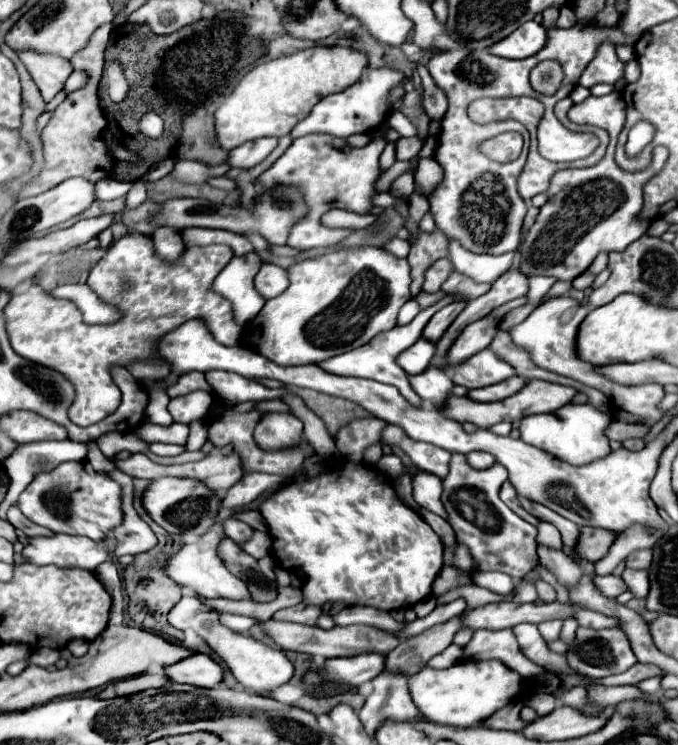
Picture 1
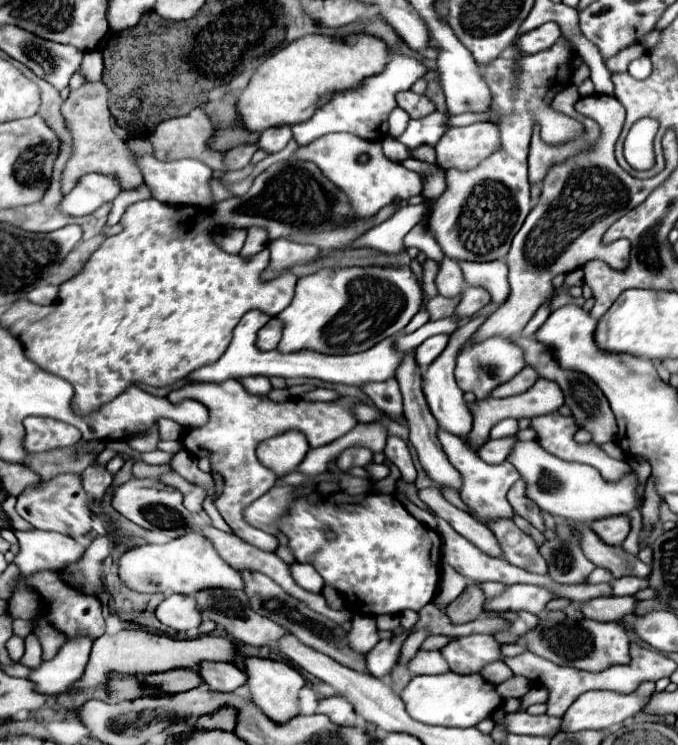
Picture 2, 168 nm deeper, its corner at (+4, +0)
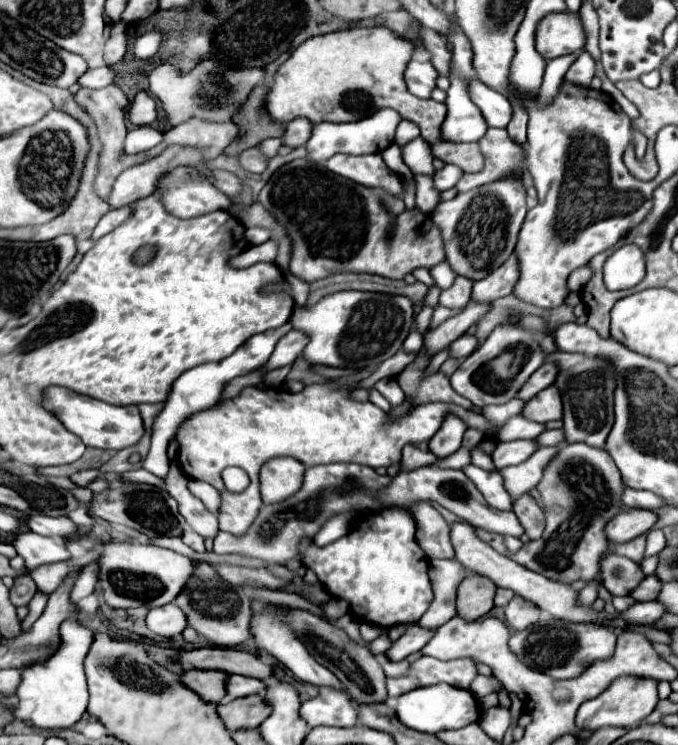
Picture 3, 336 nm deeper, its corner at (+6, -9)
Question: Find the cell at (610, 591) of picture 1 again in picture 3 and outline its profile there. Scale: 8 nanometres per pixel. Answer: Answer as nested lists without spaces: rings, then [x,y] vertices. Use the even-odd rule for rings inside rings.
[[[652,574],[652,576],[646,576],[646,578],[640,582],[640,586],[632,590],[630,596],[632,596],[636,602],[656,600],[658,594],[660,594],[660,588],[662,588],[662,582],[658,582],[656,574]]]

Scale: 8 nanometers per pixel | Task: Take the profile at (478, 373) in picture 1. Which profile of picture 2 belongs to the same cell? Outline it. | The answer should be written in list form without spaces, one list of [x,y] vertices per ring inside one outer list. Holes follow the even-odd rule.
[[[490,337],[482,343],[474,343],[468,349],[462,349],[462,353],[458,355],[456,361],[456,383],[462,391],[472,391],[476,395],[476,399],[486,399],[488,393],[510,381],[516,373],[520,373],[524,369],[524,359],[522,359],[522,349],[516,347],[510,339],[502,339],[502,337]]]

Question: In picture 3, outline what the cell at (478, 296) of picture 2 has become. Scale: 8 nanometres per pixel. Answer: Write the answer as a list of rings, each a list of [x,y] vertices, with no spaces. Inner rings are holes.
[[[512,254],[490,276],[474,282],[472,298],[478,302],[492,302],[496,298],[512,294],[516,282],[518,282],[518,258],[516,258],[516,254]]]

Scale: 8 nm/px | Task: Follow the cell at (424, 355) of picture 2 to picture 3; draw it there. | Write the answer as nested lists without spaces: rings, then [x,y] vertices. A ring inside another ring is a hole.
[[[464,334],[464,336],[460,336],[458,340],[454,340],[454,342],[450,344],[450,354],[452,354],[454,358],[466,358],[466,356],[470,356],[470,354],[476,350],[476,346],[478,346],[476,336]]]

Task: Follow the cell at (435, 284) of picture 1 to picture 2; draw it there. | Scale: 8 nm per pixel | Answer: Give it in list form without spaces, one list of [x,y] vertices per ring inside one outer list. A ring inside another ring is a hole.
[[[444,257],[436,275],[436,287],[442,297],[456,297],[466,289],[466,281],[458,267],[458,261]]]

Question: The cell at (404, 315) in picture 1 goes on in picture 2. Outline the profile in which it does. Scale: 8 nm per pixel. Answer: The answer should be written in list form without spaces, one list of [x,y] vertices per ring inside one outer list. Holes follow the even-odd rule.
[[[422,307],[414,317],[412,317],[412,321],[404,327],[404,331],[402,333],[412,333],[412,331],[416,331],[420,325],[424,325],[428,321],[428,311]]]

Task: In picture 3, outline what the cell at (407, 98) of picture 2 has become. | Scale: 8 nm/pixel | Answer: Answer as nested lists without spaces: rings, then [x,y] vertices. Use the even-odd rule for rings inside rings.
[[[348,28],[322,36],[314,36],[300,44],[292,56],[276,72],[270,92],[266,96],[266,110],[278,122],[290,122],[298,116],[318,122],[352,122],[360,120],[372,110],[392,108],[404,120],[418,124],[422,138],[432,146],[432,154],[442,162],[460,166],[466,172],[478,172],[484,166],[482,152],[478,156],[478,144],[454,144],[446,142],[440,134],[440,126],[446,118],[446,106],[434,100],[420,100],[406,90],[404,70],[414,54],[414,42],[398,36],[390,28]]]

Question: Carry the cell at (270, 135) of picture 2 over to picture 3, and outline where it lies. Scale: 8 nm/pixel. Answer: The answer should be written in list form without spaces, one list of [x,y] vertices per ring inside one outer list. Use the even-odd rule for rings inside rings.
[[[296,118],[292,122],[288,122],[286,126],[286,132],[284,132],[284,144],[286,146],[292,146],[292,148],[298,148],[298,146],[304,146],[310,138],[310,130],[314,128],[314,124],[308,120],[308,118]]]

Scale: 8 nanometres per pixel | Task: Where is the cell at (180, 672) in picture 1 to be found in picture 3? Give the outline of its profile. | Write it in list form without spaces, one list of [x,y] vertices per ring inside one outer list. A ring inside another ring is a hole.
[[[230,676],[226,682],[226,692],[230,698],[242,698],[250,694],[262,694],[266,690],[266,684],[262,680],[254,680],[248,676]]]

